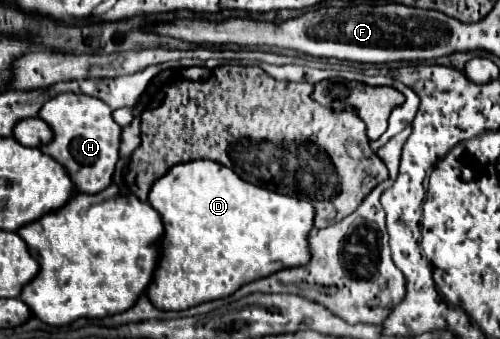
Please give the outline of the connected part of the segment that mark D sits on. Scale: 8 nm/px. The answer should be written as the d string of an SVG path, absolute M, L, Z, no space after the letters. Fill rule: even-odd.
M190 161L172 167L150 189L148 203L160 213L164 235L152 281L146 289L148 299L162 311L184 311L204 301L224 299L244 283L272 275L284 267L308 263L306 235L312 229L314 207L308 201L278 195L242 181L234 171L216 161Z

